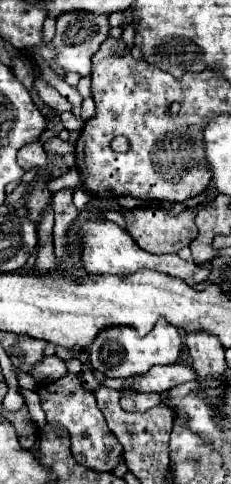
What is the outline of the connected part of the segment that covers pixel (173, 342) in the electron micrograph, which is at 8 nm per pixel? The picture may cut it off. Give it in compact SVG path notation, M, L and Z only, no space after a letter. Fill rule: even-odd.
M157 321L157 325L153 327L153 331L147 337L139 337L139 333L129 327L109 327L109 329L103 329L91 343L89 361L91 361L91 367L95 371L103 373L105 377L127 379L133 375L147 373L153 365L177 363L181 349L183 349L181 333L175 327L167 325L165 321Z

